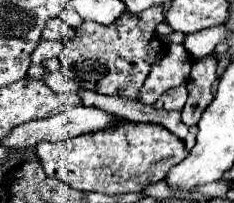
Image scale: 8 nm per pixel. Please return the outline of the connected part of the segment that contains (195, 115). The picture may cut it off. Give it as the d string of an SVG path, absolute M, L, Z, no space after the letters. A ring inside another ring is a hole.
M206 55L202 59L196 59L192 65L190 79L186 83L188 87L188 101L182 109L182 121L184 125L196 125L200 121L202 111L212 103L212 85L216 81L216 55Z

